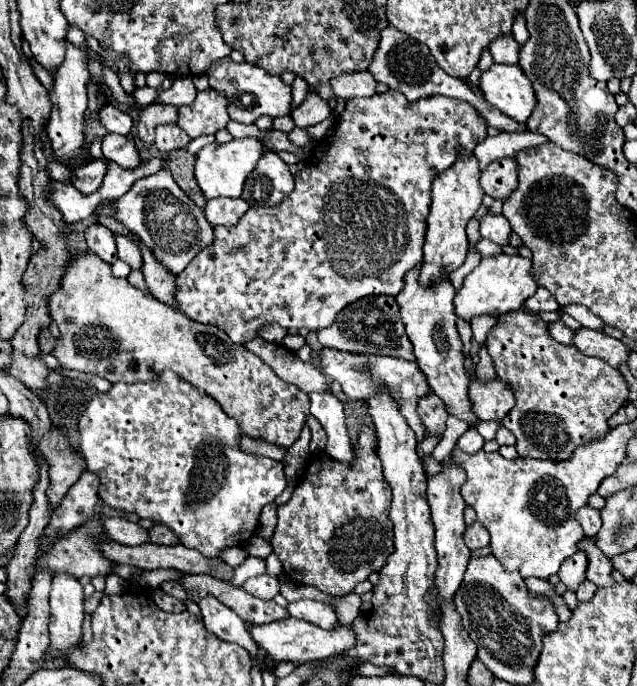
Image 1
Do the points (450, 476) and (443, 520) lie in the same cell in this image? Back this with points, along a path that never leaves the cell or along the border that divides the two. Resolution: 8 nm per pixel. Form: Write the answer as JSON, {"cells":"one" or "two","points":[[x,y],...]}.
{"cells":"one","points":[[443,498]]}

